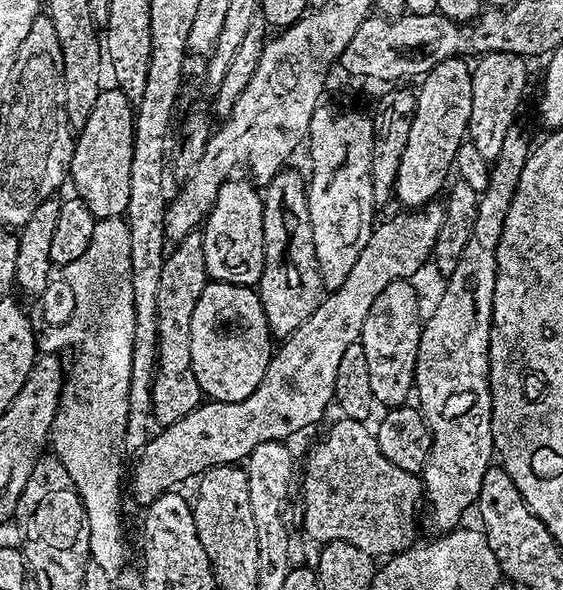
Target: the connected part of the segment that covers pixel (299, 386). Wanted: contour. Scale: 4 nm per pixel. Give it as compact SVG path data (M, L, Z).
M425 205L408 209L385 223L372 228L366 249L350 269L346 281L336 291L329 291L320 304L273 350L270 365L258 381L258 389L242 401L218 403L201 402L190 413L173 418L165 431L157 430L148 444L138 452L140 459L132 471L132 499L146 509L165 491L179 488L187 479L195 480L211 467L240 465L248 454L266 441L288 441L291 435L312 427L334 403L334 377L346 349L360 341L366 313L374 305L374 297L399 279L408 281L423 265L432 259L438 229L442 229L443 206Z

